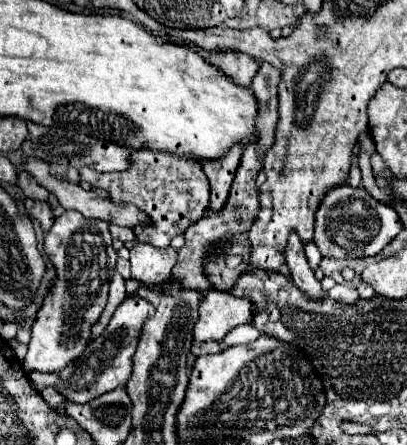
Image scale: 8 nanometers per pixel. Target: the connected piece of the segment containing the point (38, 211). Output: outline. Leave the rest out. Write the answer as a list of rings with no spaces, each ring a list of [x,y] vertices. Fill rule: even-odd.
[[[27,199],[27,201],[25,201],[25,207],[35,207],[35,219],[39,221],[41,229],[47,233],[47,231],[51,229],[53,221],[55,221],[55,217],[53,217],[53,213],[51,213],[51,209],[49,209],[49,203],[39,203],[39,201]]]

